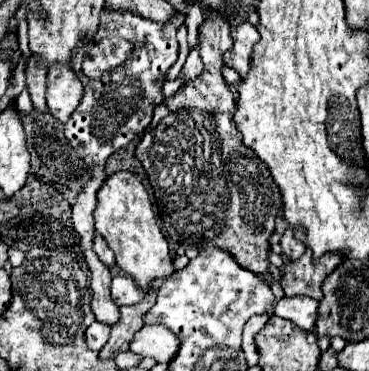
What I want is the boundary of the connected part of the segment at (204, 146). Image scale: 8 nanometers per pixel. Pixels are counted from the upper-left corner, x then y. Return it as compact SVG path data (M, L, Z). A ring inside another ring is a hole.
M206 65L202 79L180 87L154 109L154 119L136 147L136 157L150 177L162 225L176 243L198 249L226 247L246 269L270 279L268 237L274 233L280 195L268 167L244 147L232 119L234 111L236 101L222 71ZM188 213L206 213L210 223L188 223Z

